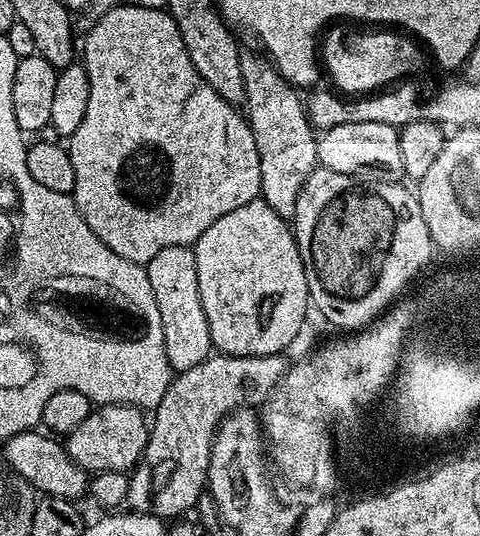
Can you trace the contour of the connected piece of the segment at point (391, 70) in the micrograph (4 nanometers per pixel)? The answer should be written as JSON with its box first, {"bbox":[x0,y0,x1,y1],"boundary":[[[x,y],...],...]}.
{"bbox":[319,28,430,103],"boundary":[[[324,28],[319,38],[323,70],[329,73],[328,85],[342,100],[349,103],[372,101],[377,96],[383,96],[394,84],[402,80],[413,80],[409,78],[420,72],[425,54],[427,58],[430,53],[427,42],[405,42],[389,34],[357,36],[347,32],[347,28]]]}

